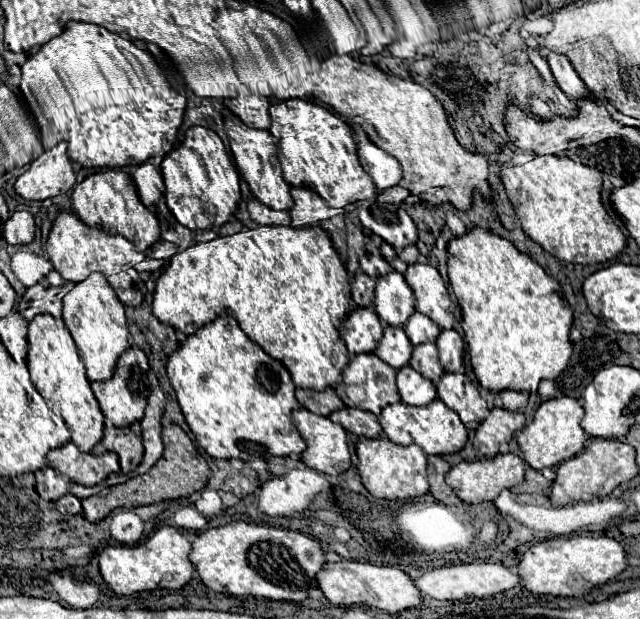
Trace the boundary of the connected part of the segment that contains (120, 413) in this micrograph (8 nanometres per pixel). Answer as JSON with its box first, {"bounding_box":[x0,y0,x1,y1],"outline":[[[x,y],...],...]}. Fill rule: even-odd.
{"bounding_box":[93,348,149,426],"outline":[[[129,348],[121,354],[121,358],[117,360],[117,368],[111,380],[107,382],[93,382],[93,392],[95,398],[101,406],[101,412],[117,426],[127,426],[133,422],[139,422],[143,418],[143,412],[147,408],[147,398],[149,398],[149,380],[147,380],[147,372],[149,372],[149,360],[147,354],[139,348]]]}

